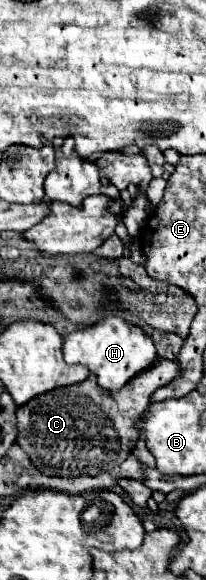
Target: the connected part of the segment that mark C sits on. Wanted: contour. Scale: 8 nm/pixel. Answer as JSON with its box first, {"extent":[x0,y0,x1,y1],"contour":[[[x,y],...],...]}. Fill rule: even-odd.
{"extent":[18,357,180,479],"contour":[[[158,357],[152,369],[140,371],[136,379],[130,379],[124,389],[114,393],[98,387],[96,377],[90,375],[82,383],[36,395],[36,399],[18,407],[18,445],[30,455],[32,465],[48,477],[76,479],[112,471],[126,461],[138,443],[138,421],[148,407],[150,395],[176,375],[180,375],[180,363]]]}

